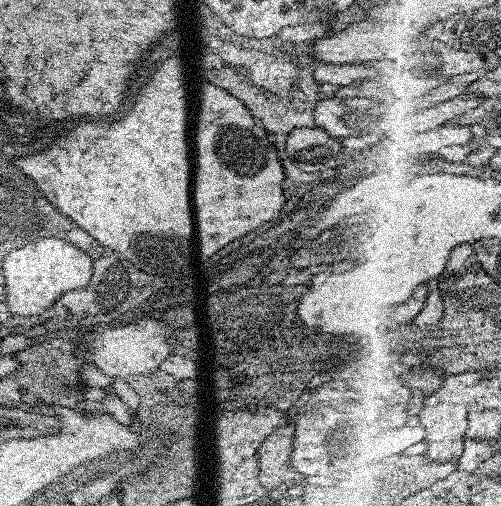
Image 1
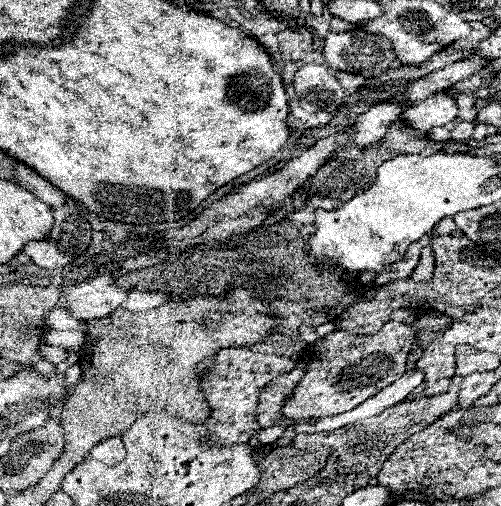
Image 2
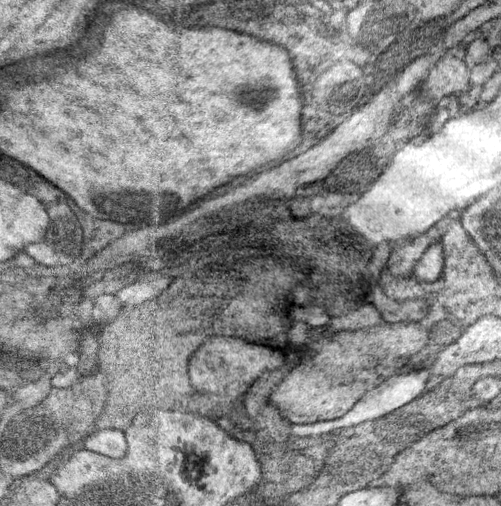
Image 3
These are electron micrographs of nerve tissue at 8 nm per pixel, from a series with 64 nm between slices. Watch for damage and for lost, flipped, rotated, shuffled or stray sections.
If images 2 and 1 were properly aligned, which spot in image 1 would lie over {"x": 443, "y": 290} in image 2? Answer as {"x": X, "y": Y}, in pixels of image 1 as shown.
{"x": 449, "y": 337}

